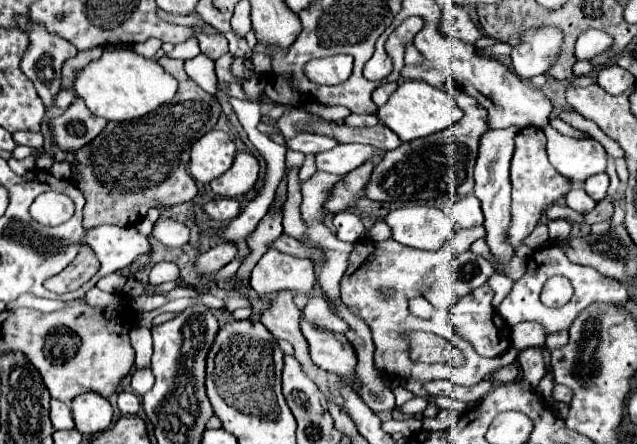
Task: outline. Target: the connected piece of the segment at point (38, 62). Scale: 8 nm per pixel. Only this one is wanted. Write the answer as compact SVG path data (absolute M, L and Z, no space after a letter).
M32 22L32 30L28 32L30 46L22 58L22 72L34 82L38 96L44 106L54 106L54 96L60 92L62 84L62 64L76 56L76 48L62 40L60 36L50 34L42 24Z

